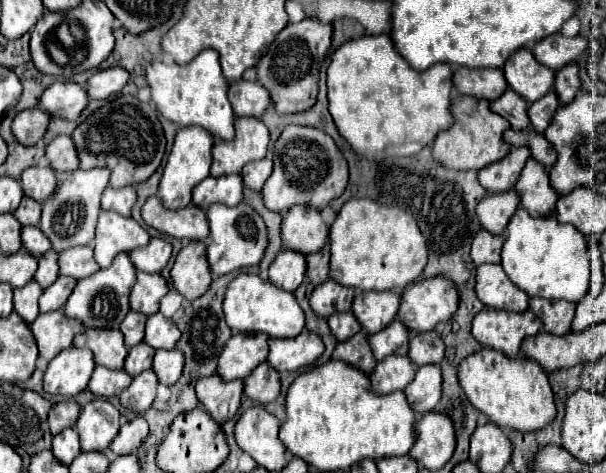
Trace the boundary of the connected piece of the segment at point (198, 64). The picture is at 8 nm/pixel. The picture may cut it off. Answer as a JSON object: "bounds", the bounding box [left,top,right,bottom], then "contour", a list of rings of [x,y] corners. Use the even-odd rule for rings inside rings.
{"bounds":[146,49,236,141],"contour":[[[204,49],[188,65],[166,65],[162,61],[154,61],[146,67],[146,79],[152,87],[152,101],[166,119],[178,127],[200,125],[224,141],[234,139],[236,115],[228,101],[228,81],[222,75],[218,51]]]}

